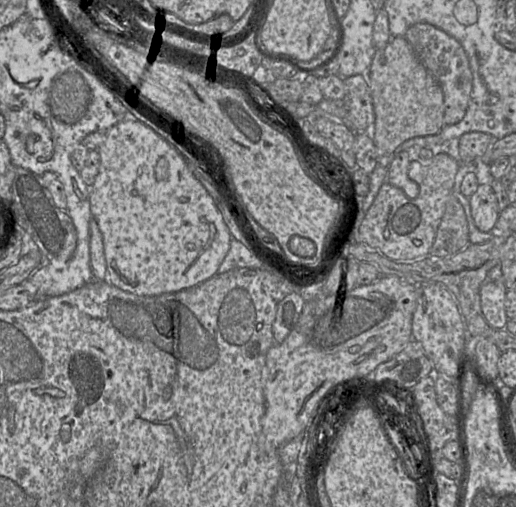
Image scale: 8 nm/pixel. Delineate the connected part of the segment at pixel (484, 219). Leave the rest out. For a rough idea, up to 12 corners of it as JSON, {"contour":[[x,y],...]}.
{"contour":[[481,184],[468,197],[475,226],[489,232],[499,218],[497,195]]}

